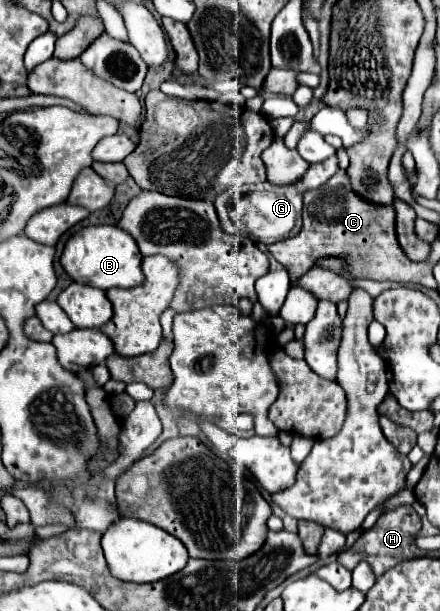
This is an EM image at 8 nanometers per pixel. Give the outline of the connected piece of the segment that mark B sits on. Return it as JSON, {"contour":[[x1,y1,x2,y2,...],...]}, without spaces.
{"contour":[[92,225,74,233,60,257,60,265,72,281,108,291,112,287,136,287,142,283,142,255,130,233,116,225]]}

